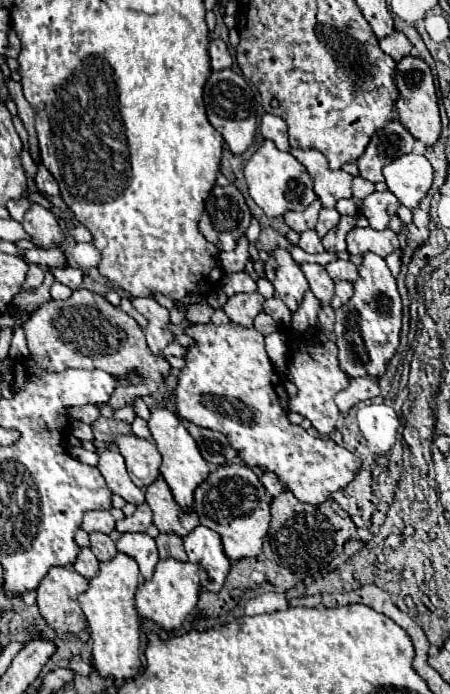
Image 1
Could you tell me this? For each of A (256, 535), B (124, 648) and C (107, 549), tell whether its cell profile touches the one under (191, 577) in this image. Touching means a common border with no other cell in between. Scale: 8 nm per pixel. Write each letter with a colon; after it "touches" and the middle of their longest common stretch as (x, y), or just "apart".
A: apart
B: touches (134, 602)
C: apart

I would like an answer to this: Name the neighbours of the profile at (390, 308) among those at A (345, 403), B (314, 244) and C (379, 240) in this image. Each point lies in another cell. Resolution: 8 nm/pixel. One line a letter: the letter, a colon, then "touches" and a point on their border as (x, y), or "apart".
A: touches (364, 376)
B: apart
C: touches (374, 253)

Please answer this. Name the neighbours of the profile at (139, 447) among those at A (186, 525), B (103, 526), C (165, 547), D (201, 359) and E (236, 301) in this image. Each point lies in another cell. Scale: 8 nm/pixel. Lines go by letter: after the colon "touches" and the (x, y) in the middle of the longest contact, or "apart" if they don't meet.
A: touches (152, 482)
B: apart
C: apart
D: apart
E: apart

